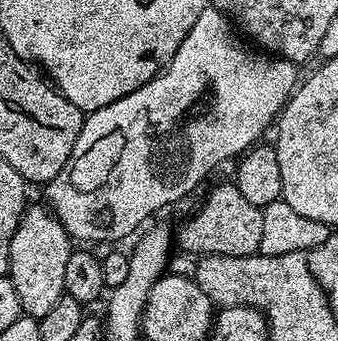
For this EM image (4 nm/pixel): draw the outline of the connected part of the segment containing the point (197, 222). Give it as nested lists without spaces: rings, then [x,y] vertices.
[[[234,182],[222,184],[214,189],[196,217],[185,226],[180,240],[178,236],[178,248],[181,248],[179,251],[197,258],[214,254],[255,256],[259,253],[261,242],[262,209],[254,206],[254,202],[248,201]]]

